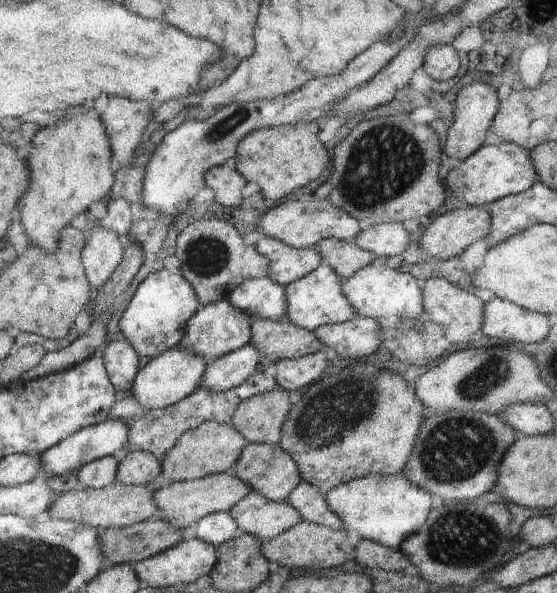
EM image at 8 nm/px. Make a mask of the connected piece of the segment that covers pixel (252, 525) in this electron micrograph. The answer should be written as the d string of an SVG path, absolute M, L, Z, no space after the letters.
M254 490L231 511L244 533L269 541L302 522L301 512L287 502L274 502Z

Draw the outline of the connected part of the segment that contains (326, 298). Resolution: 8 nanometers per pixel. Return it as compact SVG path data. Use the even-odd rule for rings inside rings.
M324 262L312 274L289 284L286 287L289 300L286 320L313 331L321 343L334 348L343 359L367 359L380 351L381 328L377 319L358 315L349 298L345 296L344 281L336 270Z

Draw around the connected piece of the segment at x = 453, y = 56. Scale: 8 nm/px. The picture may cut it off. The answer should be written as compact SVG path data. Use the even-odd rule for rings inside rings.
M441 44L441 46L433 46L427 56L425 56L425 66L423 66L431 78L435 81L446 81L455 78L461 70L459 66L459 54L453 46L449 44Z

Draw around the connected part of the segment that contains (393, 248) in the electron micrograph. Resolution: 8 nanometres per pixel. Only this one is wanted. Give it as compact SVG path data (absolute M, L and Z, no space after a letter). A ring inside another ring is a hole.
M391 222L366 226L354 242L363 250L373 252L378 258L385 259L389 256L401 255L413 239L412 232L408 232L401 223Z

